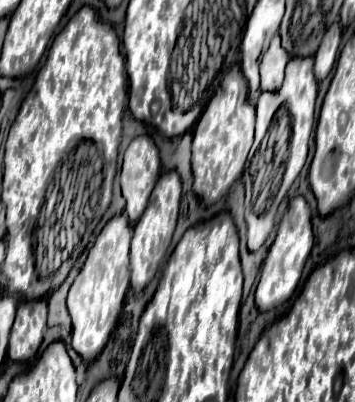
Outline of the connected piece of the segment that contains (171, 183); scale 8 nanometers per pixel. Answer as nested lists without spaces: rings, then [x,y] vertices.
[[[177,171],[163,173],[161,179],[157,181],[157,187],[153,189],[151,203],[147,205],[145,215],[133,227],[133,241],[131,241],[131,291],[133,293],[141,293],[151,283],[171,245],[171,237],[179,217],[179,199],[181,199],[181,179]]]

